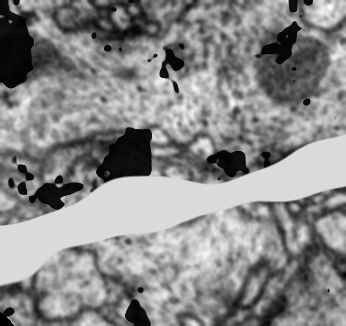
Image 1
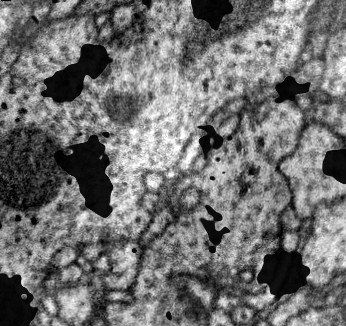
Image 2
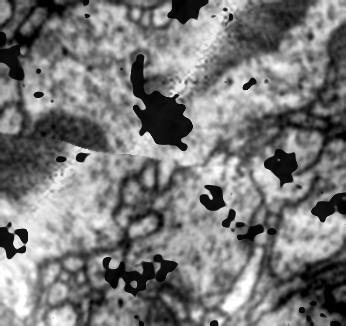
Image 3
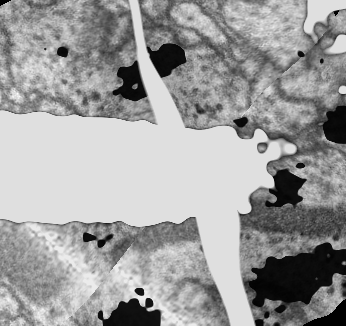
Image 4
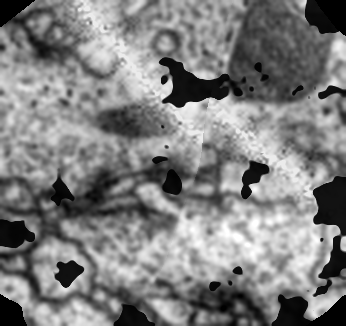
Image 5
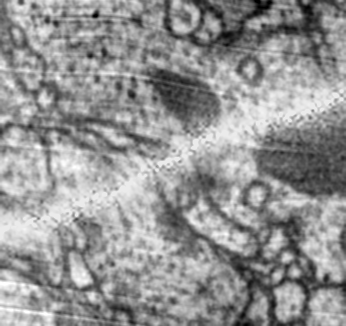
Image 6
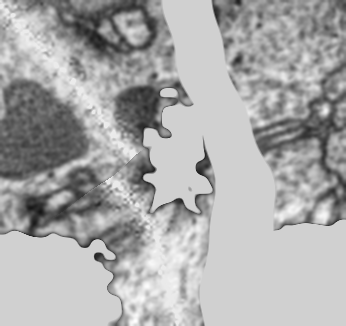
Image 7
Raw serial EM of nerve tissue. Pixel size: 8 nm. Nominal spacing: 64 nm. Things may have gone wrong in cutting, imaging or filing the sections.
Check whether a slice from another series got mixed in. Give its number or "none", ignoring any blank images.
none

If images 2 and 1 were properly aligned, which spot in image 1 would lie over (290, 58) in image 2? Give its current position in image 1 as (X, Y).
(12, 149)

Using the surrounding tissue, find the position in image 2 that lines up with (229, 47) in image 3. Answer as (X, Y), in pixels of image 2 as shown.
(209, 35)

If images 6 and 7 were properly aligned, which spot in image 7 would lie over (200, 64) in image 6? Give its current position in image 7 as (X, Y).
(121, 68)

